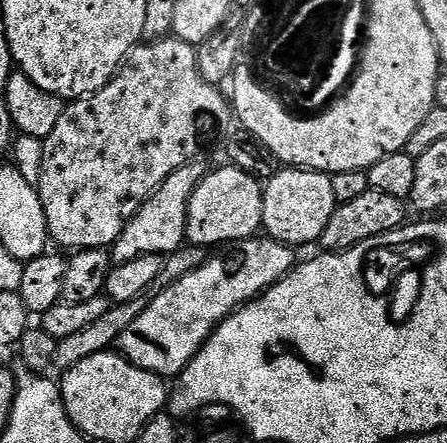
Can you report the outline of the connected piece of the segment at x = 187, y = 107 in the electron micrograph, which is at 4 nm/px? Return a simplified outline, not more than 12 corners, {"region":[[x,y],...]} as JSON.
{"region":[[140,42],[64,107],[52,245],[110,249],[233,120],[194,44]]}

